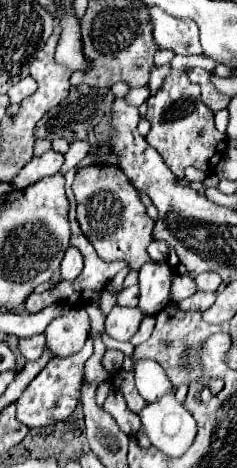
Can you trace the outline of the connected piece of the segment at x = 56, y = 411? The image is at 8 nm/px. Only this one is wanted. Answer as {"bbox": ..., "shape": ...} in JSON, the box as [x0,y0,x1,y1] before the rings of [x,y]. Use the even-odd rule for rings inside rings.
{"bbox":[16,337,94,427],"shape":[[[90,337],[80,353],[64,357],[64,359],[50,359],[48,365],[34,377],[34,381],[24,389],[24,393],[16,401],[16,405],[18,405],[16,419],[28,427],[46,427],[46,425],[56,425],[60,421],[70,419],[74,409],[80,403],[82,387],[86,383],[84,363],[92,355],[92,351],[94,351],[94,343]]]}

